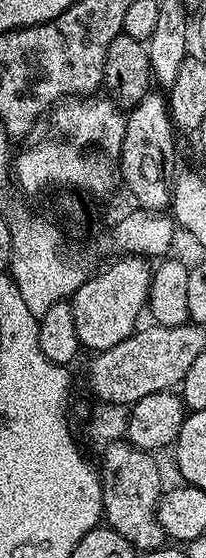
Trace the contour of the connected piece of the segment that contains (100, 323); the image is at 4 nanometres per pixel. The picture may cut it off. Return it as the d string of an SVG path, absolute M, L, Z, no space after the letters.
M138 255L120 256L120 261L115 261L104 273L88 276L87 282L69 299L71 311L73 313L73 324L77 327L77 339L84 350L102 351L109 347L117 347L125 338L130 337L140 324L139 312L144 312L147 304L147 292L151 282L152 266L148 258Z

